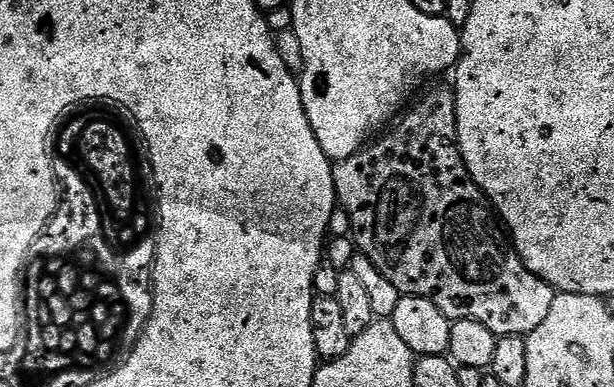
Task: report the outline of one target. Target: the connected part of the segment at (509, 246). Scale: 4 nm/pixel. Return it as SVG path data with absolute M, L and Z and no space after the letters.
M453 88L434 89L419 105L413 105L411 104L401 114L402 122L387 137L379 136L373 143L367 144L348 159L334 165L334 195L337 204L345 209L350 217L350 231L357 252L372 259L374 266L384 274L388 283L392 283L392 287L398 289L399 294L420 299L432 299L432 303L436 303L436 307L440 307L440 311L444 311L444 315L451 323L460 319L472 319L476 323L484 323L484 327L488 327L488 331L492 331L499 338L508 335L527 338L532 331L536 331L536 327L540 327L540 323L544 323L544 318L548 316L548 310L552 307L552 299L556 296L556 291L551 285L544 283L544 279L532 275L532 271L528 271L528 267L524 267L505 228L500 224L493 205L480 191L480 187L475 185L473 179L470 178L470 172L460 155L458 146L456 99Z

